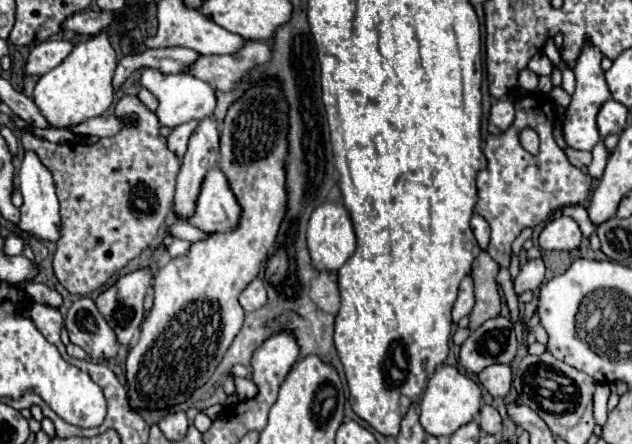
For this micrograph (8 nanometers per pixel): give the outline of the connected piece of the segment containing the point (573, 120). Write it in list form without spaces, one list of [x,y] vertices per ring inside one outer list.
[[[584,42],[584,50],[580,52],[580,58],[576,58],[576,66],[574,66],[576,90],[572,94],[572,102],[568,106],[568,118],[564,124],[564,138],[568,146],[574,150],[592,150],[602,140],[596,130],[596,114],[600,106],[606,100],[610,100],[610,90],[604,80],[604,72],[600,68],[600,60],[602,60],[600,50],[596,50],[596,46],[592,46],[590,42]]]

